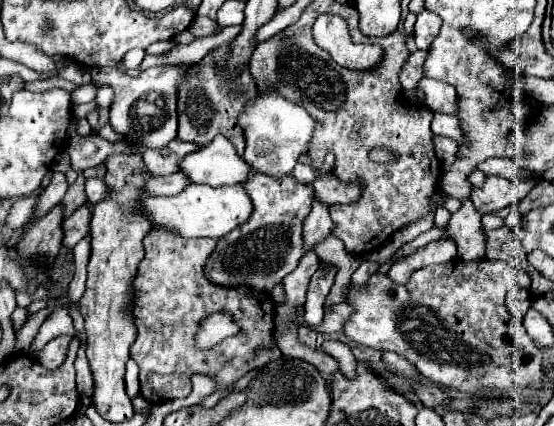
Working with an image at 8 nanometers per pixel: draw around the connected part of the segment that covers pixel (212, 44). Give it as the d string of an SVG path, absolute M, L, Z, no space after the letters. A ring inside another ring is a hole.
M219 34L216 36L206 36L197 38L190 45L178 45L171 49L166 54L158 56L144 56L140 70L152 68L155 66L162 66L164 64L177 64L181 63L197 63L207 53L212 52L219 48Z

